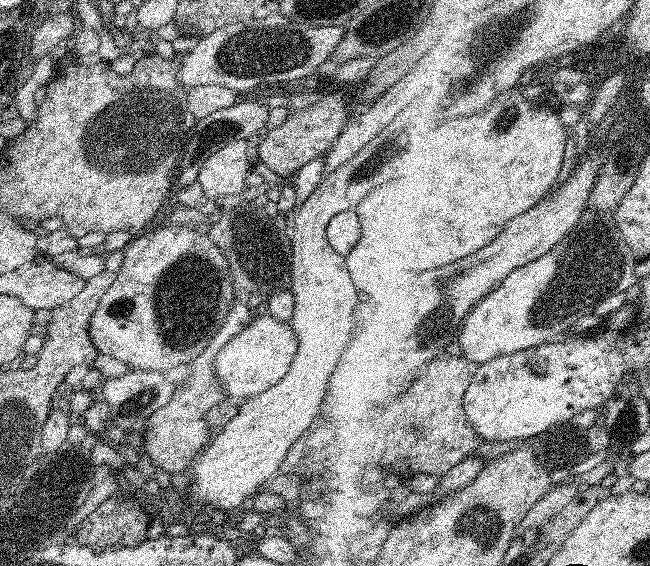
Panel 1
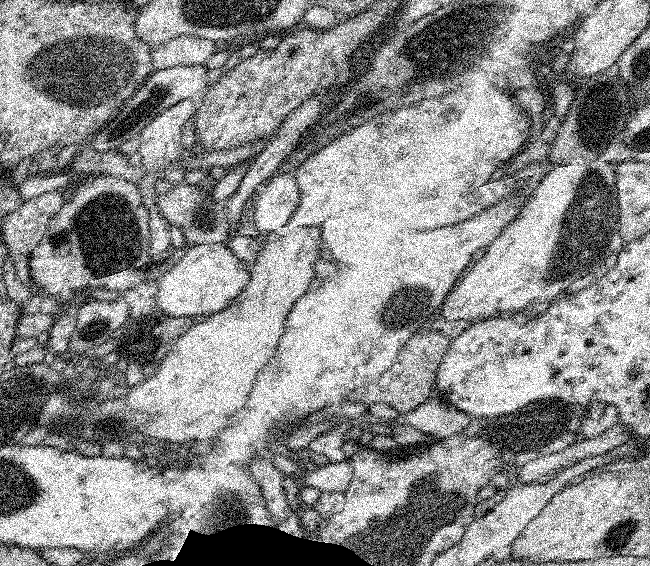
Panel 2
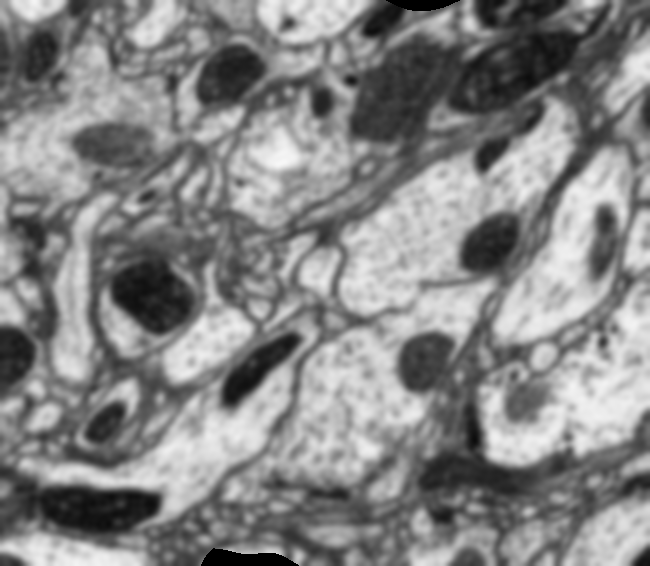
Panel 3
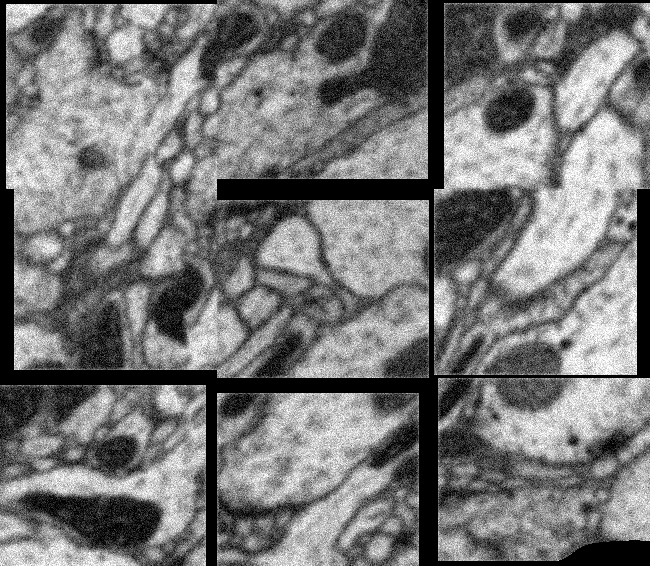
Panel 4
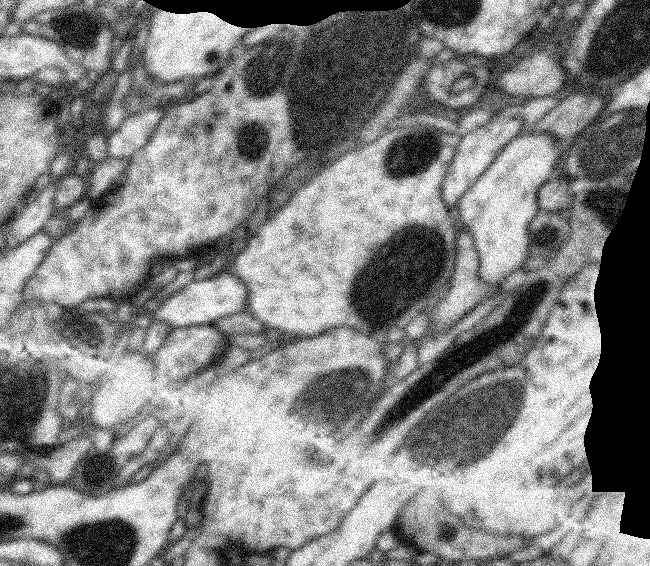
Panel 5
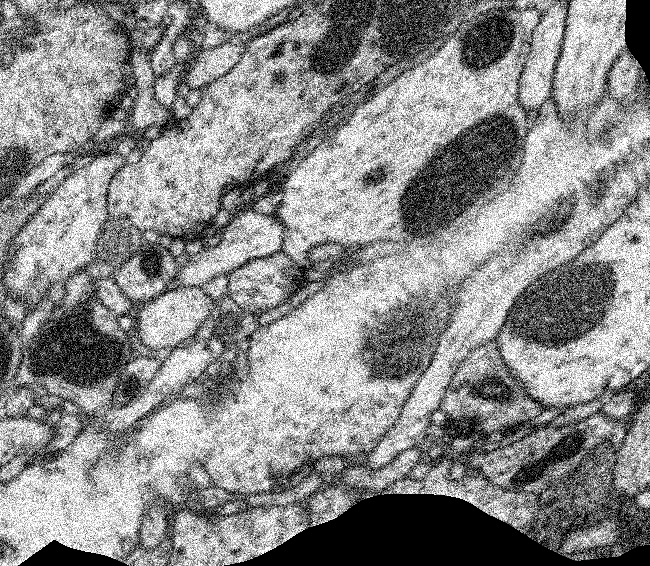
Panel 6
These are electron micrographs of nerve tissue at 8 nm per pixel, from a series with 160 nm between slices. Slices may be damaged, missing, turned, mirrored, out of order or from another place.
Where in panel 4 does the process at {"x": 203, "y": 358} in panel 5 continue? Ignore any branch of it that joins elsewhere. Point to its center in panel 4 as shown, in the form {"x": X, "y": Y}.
{"x": 258, "y": 304}

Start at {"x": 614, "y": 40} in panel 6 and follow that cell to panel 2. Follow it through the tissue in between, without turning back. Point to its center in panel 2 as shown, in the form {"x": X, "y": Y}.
{"x": 570, "y": 225}

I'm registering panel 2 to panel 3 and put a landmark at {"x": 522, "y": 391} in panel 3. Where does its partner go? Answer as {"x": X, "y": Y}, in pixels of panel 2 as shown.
{"x": 509, "y": 340}

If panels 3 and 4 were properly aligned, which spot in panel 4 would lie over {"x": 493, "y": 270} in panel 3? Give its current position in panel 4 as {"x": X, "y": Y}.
{"x": 467, "y": 249}

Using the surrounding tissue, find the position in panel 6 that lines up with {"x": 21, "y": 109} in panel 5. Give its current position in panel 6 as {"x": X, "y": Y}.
{"x": 101, "y": 28}

